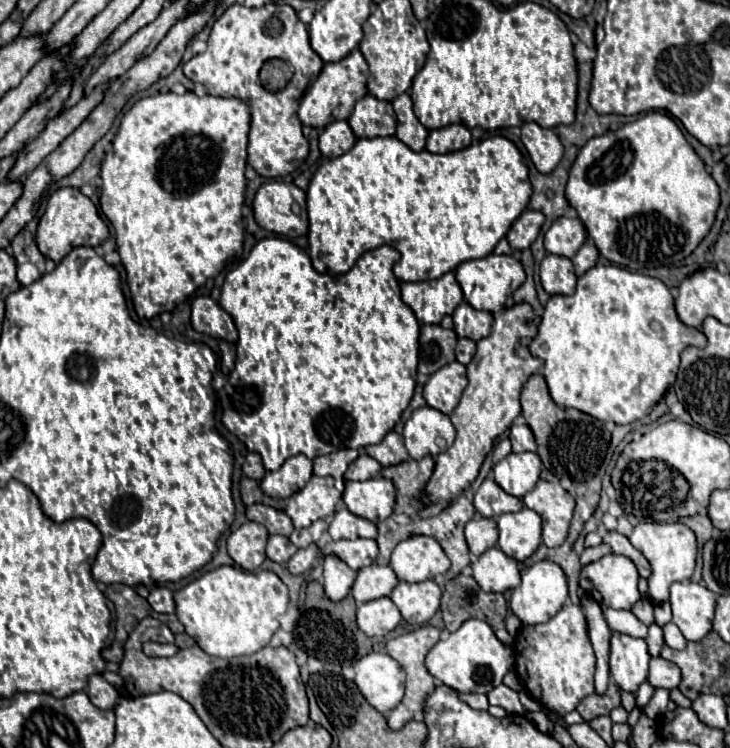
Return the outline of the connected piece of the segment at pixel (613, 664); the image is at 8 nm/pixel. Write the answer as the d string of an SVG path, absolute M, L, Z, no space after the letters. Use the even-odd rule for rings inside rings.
M614 631L610 637L610 673L616 685L624 691L636 693L638 685L646 681L648 673L648 645L644 639Z

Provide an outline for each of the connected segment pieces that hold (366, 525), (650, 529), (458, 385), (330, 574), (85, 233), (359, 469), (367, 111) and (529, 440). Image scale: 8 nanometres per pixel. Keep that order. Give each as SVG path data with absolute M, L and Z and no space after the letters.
M344 505L336 509L336 513L334 513L332 521L330 521L328 533L332 535L334 541L358 539L358 537L368 537L368 539L376 539L378 537L376 523L350 513Z
M638 523L630 535L630 543L644 553L652 565L652 577L648 581L648 595L652 601L668 601L668 589L674 581L686 581L692 577L696 567L696 535L682 523Z
M452 361L430 375L424 387L424 399L428 401L430 407L442 413L452 413L466 385L468 385L466 367L458 361Z
M324 557L324 593L332 601L344 599L356 579L356 571L352 571L344 561L338 557Z
M62 187L58 189L50 199L48 199L48 207L46 213L42 215L40 223L38 223L38 233L36 233L36 243L38 249L42 251L44 257L52 259L54 263L60 263L70 249L78 247L78 245L86 245L86 247L98 247L100 243L104 243L110 237L106 223L98 217L98 209L96 205L82 195L78 189L72 187Z
M360 451L358 461L354 461L350 465L350 469L346 471L344 477L348 481L366 481L366 479L372 479L372 477L380 475L380 469L382 469L382 465L378 465L378 461L374 461L372 457L366 457L366 453Z
M366 95L356 103L348 123L356 137L388 137L396 131L392 105L374 95Z
M522 417L514 421L510 427L510 441L512 441L512 451L522 453L522 451L536 451L536 441L530 431L530 427L524 423Z

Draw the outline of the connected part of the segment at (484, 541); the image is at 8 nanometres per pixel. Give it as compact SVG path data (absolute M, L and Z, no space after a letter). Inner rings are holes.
M474 517L466 525L466 541L474 555L482 555L486 549L498 543L498 527L496 519L488 517Z

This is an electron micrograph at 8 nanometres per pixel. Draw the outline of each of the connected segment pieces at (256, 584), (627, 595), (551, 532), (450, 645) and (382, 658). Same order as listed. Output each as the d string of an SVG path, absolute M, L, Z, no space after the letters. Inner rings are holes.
M232 565L218 567L208 571L200 579L194 579L184 589L174 595L176 601L176 615L180 623L186 627L186 633L196 639L196 643L214 657L242 657L256 653L258 649L270 643L270 637L280 627L280 617L288 609L288 589L280 581L280 577L272 571L242 571Z
M604 555L580 573L580 587L598 601L600 607L632 609L640 599L638 569L624 555Z
M538 481L538 485L522 499L524 505L528 509L534 509L540 517L542 517L542 539L544 539L544 545L546 547L560 547L562 541L566 541L566 533L568 533L568 527L570 527L570 519L574 515L574 497L562 489L560 483L550 483L550 481Z
M470 619L462 627L444 639L440 639L426 655L426 669L432 677L452 687L458 693L488 693L502 683L502 677L510 671L514 661L512 649L500 643L486 621Z
M368 653L354 665L354 671L360 693L380 713L392 711L402 701L406 675L388 653Z

